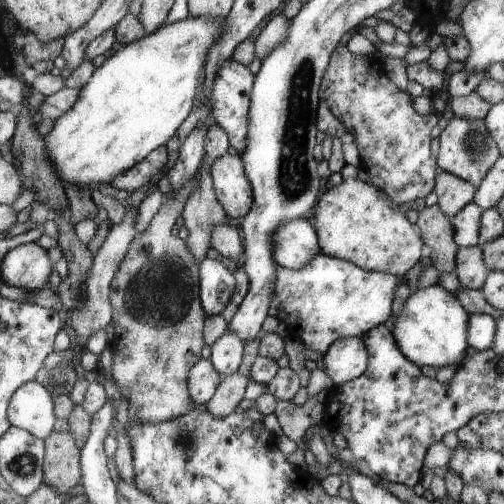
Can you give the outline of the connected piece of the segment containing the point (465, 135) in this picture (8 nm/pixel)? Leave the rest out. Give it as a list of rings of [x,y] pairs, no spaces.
[[[452,115],[448,126],[441,130],[439,142],[436,160],[440,170],[456,175],[477,188],[502,156],[484,119],[465,119]]]

